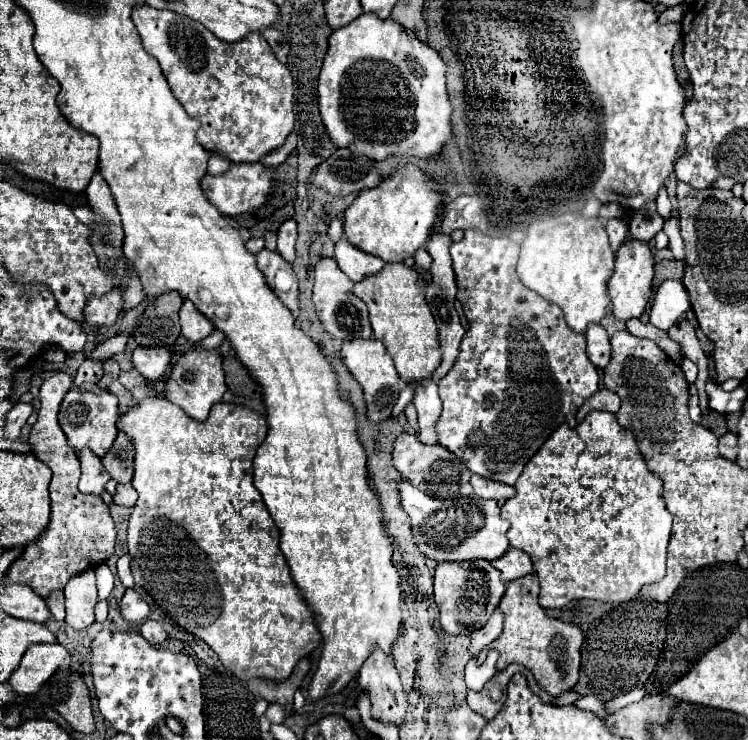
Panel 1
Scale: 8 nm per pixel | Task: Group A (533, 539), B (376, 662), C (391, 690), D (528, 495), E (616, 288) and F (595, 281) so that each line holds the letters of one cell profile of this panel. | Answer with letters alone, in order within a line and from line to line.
A D
B C
E
F

